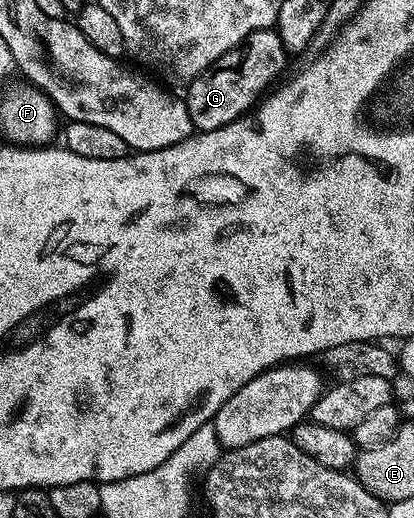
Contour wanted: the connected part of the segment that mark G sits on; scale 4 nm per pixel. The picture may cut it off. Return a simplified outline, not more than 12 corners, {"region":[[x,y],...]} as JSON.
{"region":[[255,31],[188,82],[194,130],[246,116],[290,54]]}

